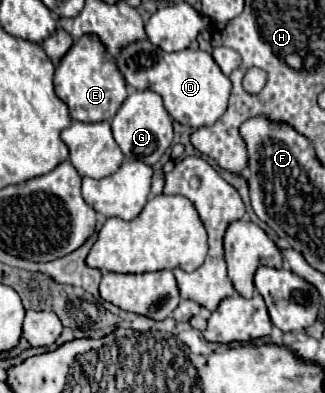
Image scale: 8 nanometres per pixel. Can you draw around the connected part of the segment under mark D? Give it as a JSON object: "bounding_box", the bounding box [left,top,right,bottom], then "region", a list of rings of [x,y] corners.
{"bounding_box":[115,39,231,129],"region":[[[143,39],[133,41],[115,61],[129,87],[137,91],[149,89],[161,95],[167,113],[181,125],[189,125],[193,129],[209,127],[227,111],[231,81],[221,73],[215,59],[201,49],[167,53],[161,47],[155,47],[149,39]]]}

